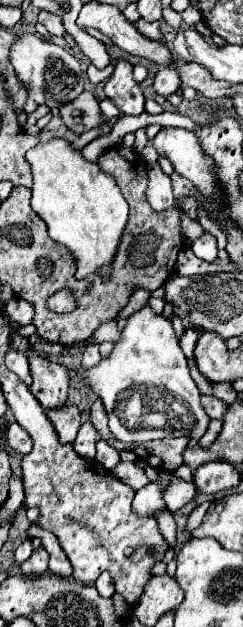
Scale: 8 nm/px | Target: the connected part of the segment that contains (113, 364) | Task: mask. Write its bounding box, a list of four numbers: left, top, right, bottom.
[76,305,210,443]

